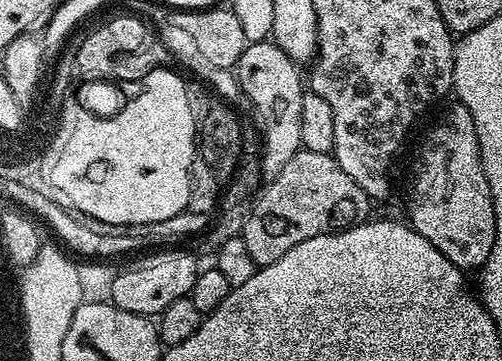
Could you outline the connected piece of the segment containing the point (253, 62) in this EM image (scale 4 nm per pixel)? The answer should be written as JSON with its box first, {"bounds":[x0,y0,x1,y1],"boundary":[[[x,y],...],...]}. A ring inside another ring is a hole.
{"bounds":[235,40,303,180],"boundary":[[[272,40],[248,43],[235,67],[237,82],[245,94],[248,109],[253,109],[251,122],[259,135],[261,176],[265,180],[279,176],[283,164],[287,164],[287,160],[291,160],[291,156],[295,156],[303,148],[299,136],[299,116],[303,113],[303,74],[297,70],[300,70],[298,63],[293,62],[291,56],[287,56],[287,52],[283,52],[283,48],[279,48]]]}

